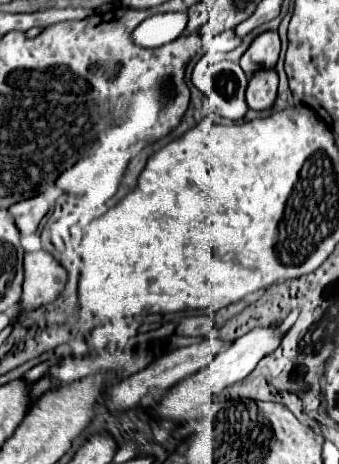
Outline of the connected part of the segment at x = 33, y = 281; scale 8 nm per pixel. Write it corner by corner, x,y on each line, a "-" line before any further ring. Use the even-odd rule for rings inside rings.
46,251
26,253
24,273
26,279
22,299
18,301
18,315
54,301
66,283
66,269

